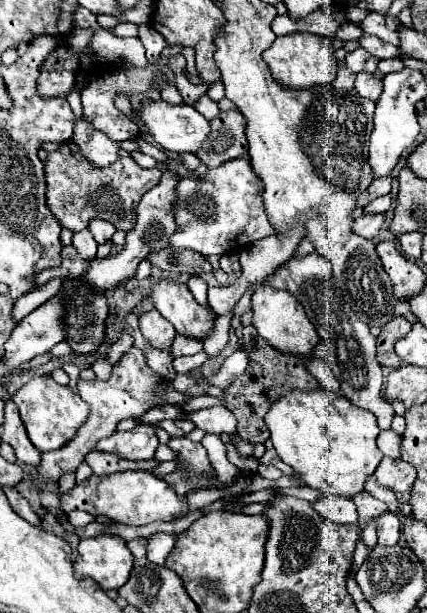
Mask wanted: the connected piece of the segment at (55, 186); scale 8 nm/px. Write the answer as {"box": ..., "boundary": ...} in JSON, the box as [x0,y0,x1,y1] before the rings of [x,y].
{"box":[45,141,161,231],"boundary":[[[65,141],[45,159],[47,207],[53,211],[63,229],[83,231],[93,217],[113,223],[117,229],[129,231],[135,225],[135,207],[141,197],[161,181],[161,171],[143,169],[131,157],[117,159],[109,167],[93,167],[73,141]]]}

